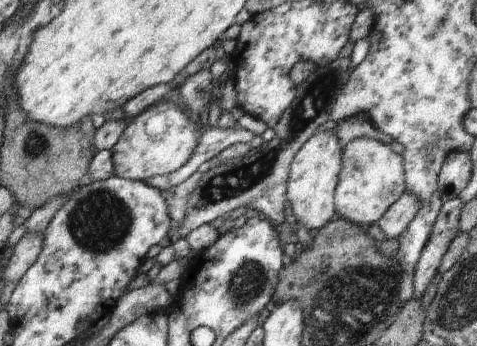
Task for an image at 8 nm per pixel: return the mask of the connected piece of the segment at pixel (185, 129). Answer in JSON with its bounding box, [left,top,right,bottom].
[111,102,202,180]

